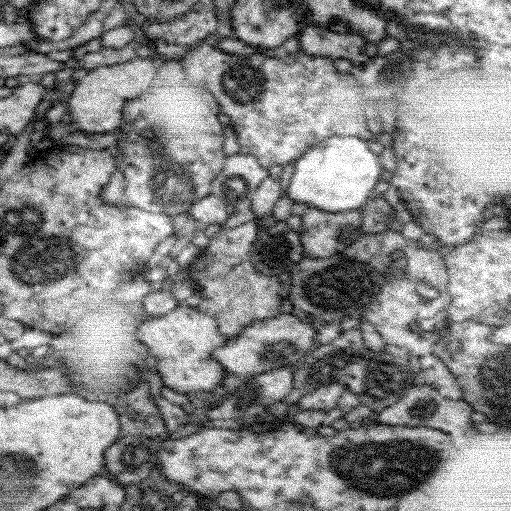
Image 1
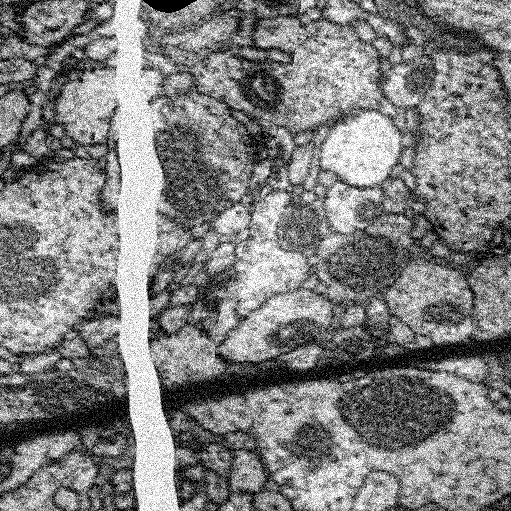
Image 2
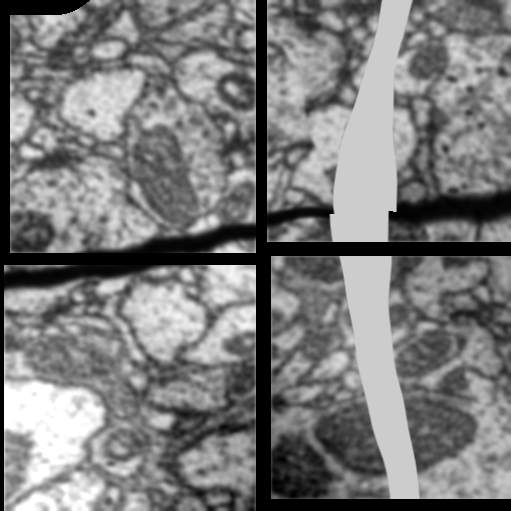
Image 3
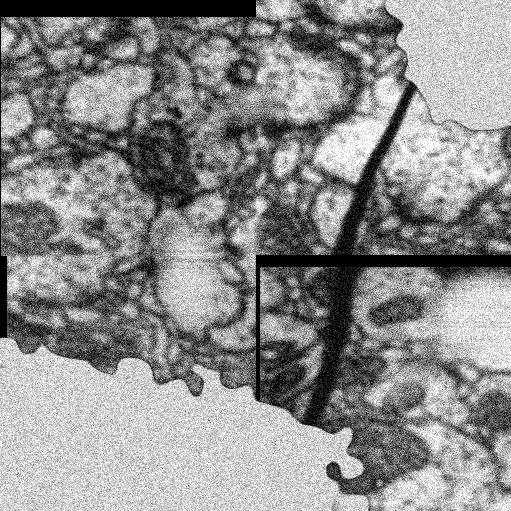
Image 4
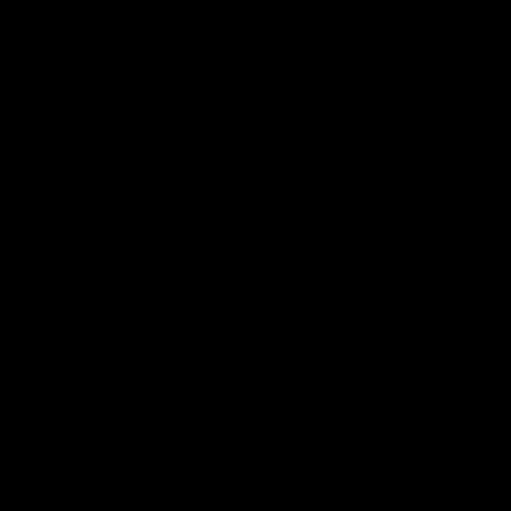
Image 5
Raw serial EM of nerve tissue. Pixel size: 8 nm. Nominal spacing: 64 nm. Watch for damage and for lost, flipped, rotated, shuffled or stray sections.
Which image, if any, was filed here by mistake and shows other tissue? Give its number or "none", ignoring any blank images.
none

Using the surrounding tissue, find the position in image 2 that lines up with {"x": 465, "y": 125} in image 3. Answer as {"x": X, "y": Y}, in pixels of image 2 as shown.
{"x": 448, "y": 130}

